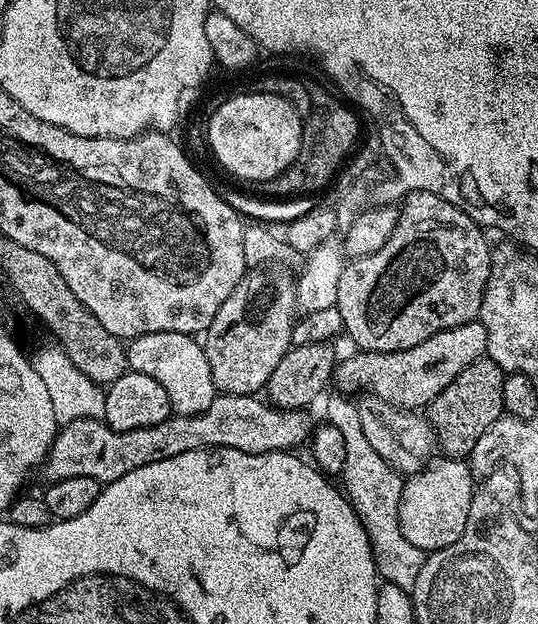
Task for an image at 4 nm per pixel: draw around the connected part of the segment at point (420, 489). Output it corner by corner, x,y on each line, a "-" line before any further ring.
448,456
438,459
438,462
430,461
424,470
404,479
398,504
399,528
403,536
415,548
426,552
447,548
463,536
467,528
467,512
471,512
471,500
475,493
475,474
468,461

